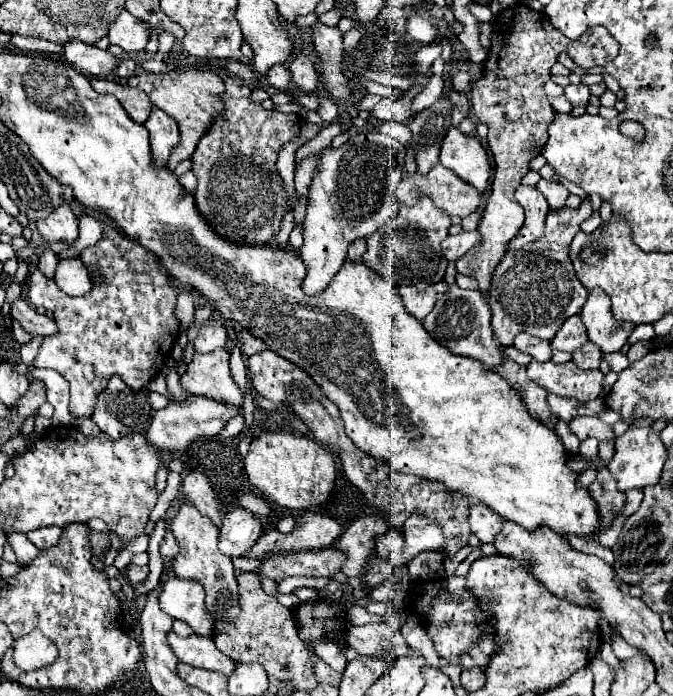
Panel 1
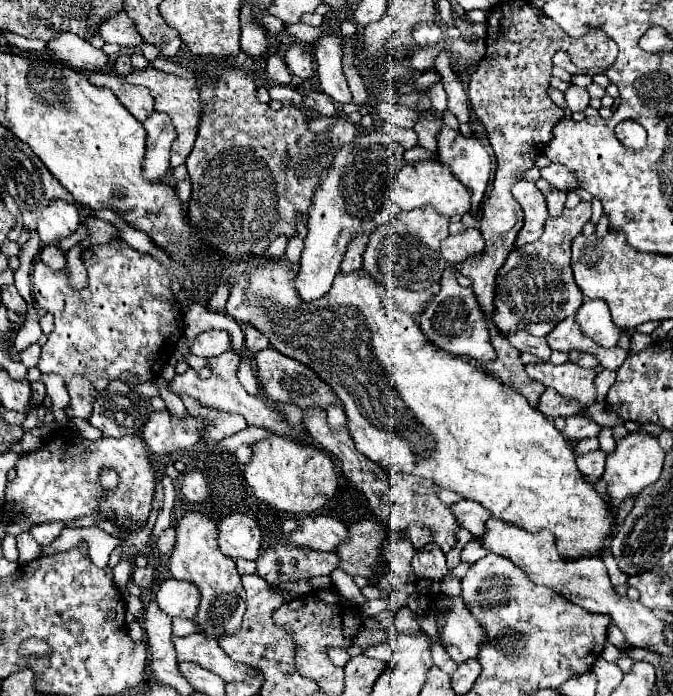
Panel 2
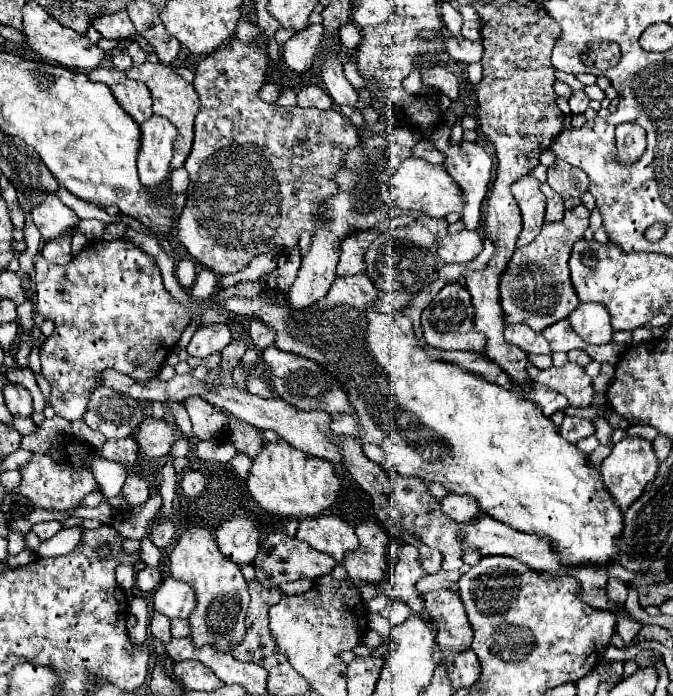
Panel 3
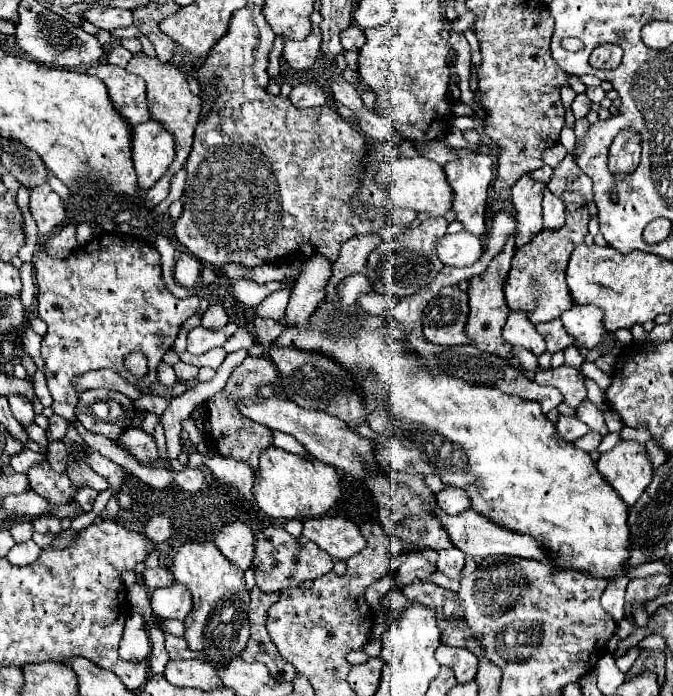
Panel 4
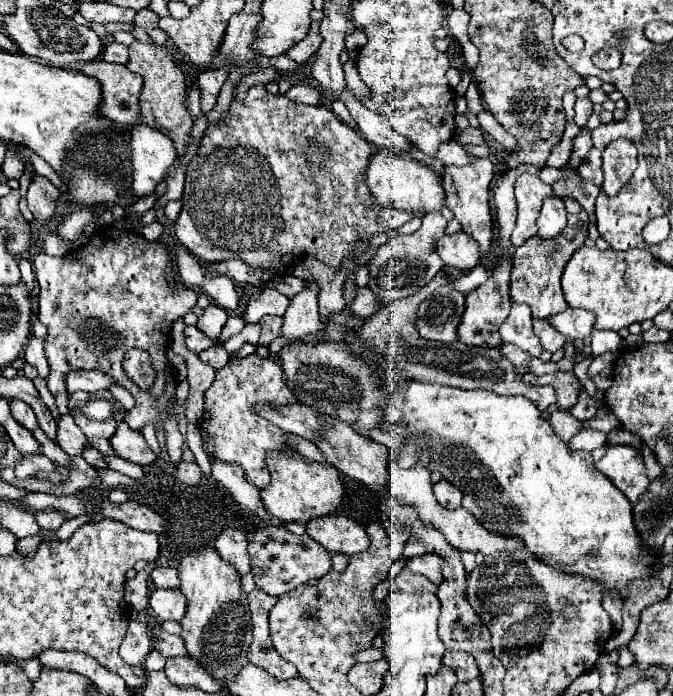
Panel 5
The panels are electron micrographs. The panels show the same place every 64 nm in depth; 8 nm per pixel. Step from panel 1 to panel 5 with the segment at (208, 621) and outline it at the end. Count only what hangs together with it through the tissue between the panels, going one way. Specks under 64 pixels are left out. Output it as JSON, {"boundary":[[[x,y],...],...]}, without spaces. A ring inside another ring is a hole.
{"boundary":[[[154,590],[150,594],[150,612],[156,616],[158,622],[164,620],[180,620],[184,616],[186,598],[180,590]]]}

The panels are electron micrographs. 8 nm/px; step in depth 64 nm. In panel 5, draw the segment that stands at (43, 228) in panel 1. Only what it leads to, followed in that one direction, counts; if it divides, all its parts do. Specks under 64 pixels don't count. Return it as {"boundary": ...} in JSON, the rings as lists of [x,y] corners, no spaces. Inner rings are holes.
{"boundary":[[[36,174],[32,178],[26,198],[28,198],[28,208],[34,214],[36,222],[46,224],[56,214],[54,200],[58,198],[58,192],[60,190],[48,178],[44,178],[40,174]]]}

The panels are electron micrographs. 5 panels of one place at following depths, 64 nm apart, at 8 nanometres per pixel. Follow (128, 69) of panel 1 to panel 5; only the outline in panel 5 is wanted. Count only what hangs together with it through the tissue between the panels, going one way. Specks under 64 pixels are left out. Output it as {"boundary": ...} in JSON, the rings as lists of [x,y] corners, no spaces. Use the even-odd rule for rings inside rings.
{"boundary":[[[112,42],[104,48],[102,52],[102,58],[108,60],[108,62],[118,62],[118,64],[126,64],[128,60],[128,48],[124,44],[118,44],[118,42]]]}

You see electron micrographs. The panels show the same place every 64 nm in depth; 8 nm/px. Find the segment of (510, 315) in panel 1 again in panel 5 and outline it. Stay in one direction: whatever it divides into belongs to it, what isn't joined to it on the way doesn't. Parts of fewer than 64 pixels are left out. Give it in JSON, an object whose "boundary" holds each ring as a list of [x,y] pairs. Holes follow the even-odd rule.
{"boundary":[[[580,212],[580,214],[568,214],[566,230],[562,230],[558,238],[540,240],[538,236],[532,236],[522,246],[518,246],[512,256],[512,276],[510,276],[512,302],[526,302],[532,308],[532,318],[548,318],[550,314],[566,310],[568,306],[566,300],[562,298],[560,276],[564,272],[566,262],[584,244],[586,238],[588,238],[588,216]]]}

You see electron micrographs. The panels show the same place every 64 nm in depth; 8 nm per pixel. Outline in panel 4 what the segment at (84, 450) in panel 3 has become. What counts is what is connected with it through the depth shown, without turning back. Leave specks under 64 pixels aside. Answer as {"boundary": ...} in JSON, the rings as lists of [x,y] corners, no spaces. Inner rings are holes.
{"boundary":[[[48,462],[32,466],[28,470],[28,478],[30,478],[32,490],[48,498],[56,506],[66,504],[76,494],[76,488],[70,484],[68,476],[54,472]]]}

